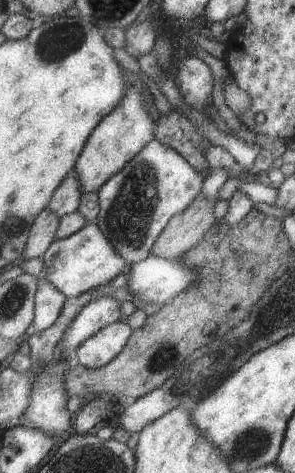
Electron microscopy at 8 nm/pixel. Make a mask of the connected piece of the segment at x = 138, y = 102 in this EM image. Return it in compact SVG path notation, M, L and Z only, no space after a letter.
M134 85L127 88L129 93L123 93L119 102L91 129L77 157L74 170L82 192L97 191L110 176L131 160L140 148L154 138L155 124L147 111L143 94L139 94Z

